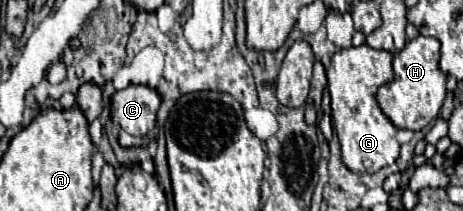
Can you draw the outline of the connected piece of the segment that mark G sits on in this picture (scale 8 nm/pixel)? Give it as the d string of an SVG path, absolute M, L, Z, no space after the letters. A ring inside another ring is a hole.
M367 43L359 45L359 47L349 47L349 49L341 49L331 57L331 67L327 69L327 79L329 79L329 93L331 93L331 109L333 109L333 123L335 123L335 131L341 143L341 159L343 163L355 171L355 173L375 173L387 165L393 165L395 159L399 157L399 143L395 139L397 135L397 127L383 115L383 111L377 105L375 93L381 85L385 85L385 81L393 79L393 53L387 51L377 51L371 49Z

